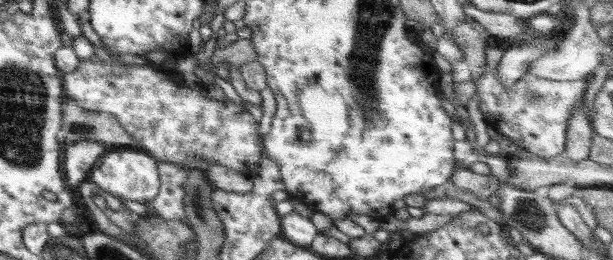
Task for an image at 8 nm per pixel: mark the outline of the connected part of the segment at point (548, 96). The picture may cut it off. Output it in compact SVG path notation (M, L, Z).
M494 68L490 72L483 72L476 79L475 93L478 93L478 109L488 125L501 129L506 137L525 149L525 152L551 158L564 151L570 117L574 113L573 109L582 102L589 80L558 81L524 74L507 88L501 84L498 70Z

